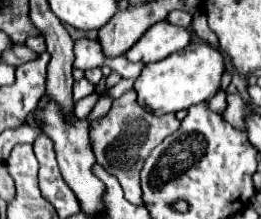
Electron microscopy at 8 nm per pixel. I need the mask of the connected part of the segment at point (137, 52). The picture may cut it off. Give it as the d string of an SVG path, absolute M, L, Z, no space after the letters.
M159 21L149 27L143 37L125 53L125 57L133 63L151 63L169 57L171 53L185 49L189 45L191 33L183 27L175 27L167 21Z

